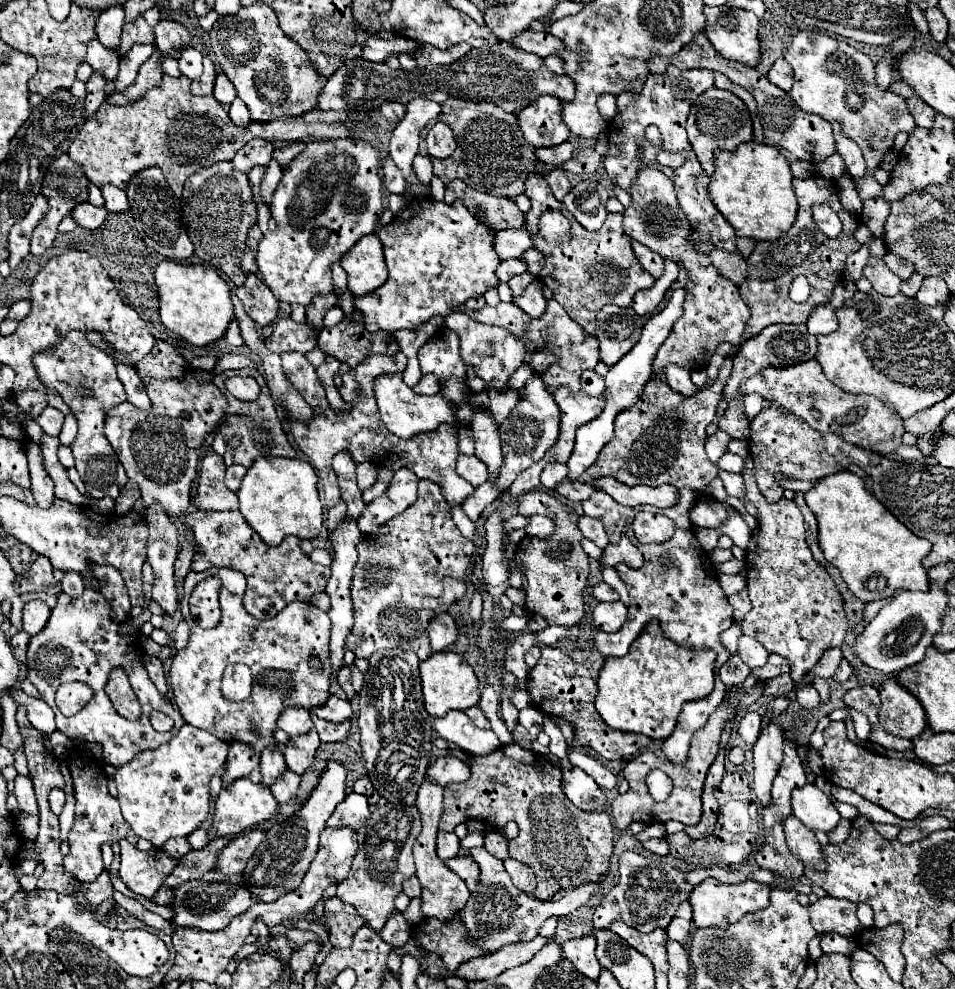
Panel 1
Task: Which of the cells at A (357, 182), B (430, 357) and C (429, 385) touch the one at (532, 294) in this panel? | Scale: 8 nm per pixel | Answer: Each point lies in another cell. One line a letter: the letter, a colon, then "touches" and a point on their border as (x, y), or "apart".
A: apart
B: apart
C: apart

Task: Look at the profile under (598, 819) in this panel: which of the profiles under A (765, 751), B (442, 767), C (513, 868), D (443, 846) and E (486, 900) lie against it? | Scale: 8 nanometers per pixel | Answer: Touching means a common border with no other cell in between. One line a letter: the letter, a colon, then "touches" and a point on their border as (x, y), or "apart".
A: apart
B: touches (468, 766)
C: touches (530, 868)
D: touches (445, 831)
E: touches (562, 889)

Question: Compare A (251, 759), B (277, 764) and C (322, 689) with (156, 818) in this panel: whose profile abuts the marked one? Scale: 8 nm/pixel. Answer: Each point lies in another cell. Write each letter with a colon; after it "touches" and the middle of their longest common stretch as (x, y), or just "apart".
A: touches (227, 754)
B: apart
C: touches (207, 731)

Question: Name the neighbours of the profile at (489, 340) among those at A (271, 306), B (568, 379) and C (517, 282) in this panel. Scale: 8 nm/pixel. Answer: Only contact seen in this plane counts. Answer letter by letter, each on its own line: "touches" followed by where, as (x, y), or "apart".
A: apart
B: touches (497, 325)
C: apart

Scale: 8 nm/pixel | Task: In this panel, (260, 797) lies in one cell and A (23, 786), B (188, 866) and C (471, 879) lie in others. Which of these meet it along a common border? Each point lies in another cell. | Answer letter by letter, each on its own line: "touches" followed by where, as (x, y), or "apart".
A: apart
B: touches (222, 836)
C: apart

